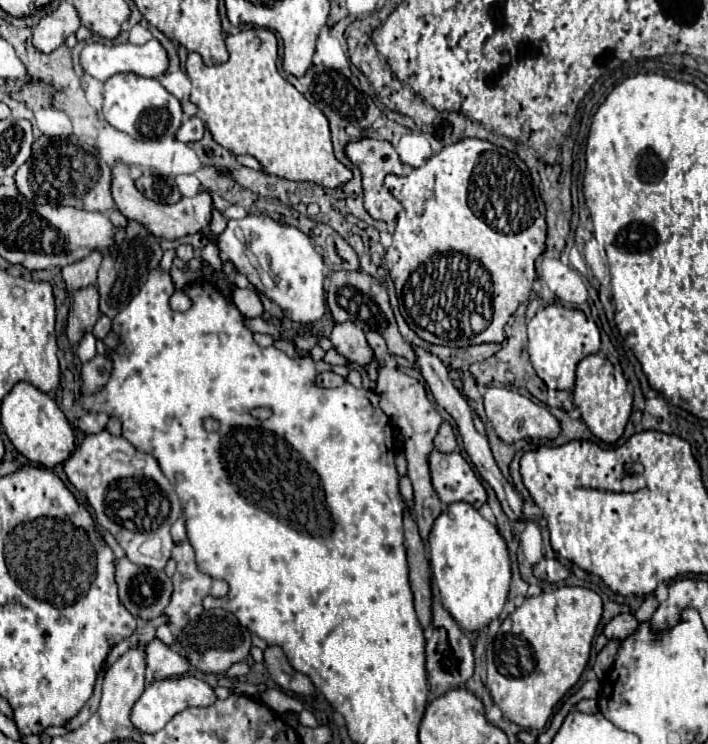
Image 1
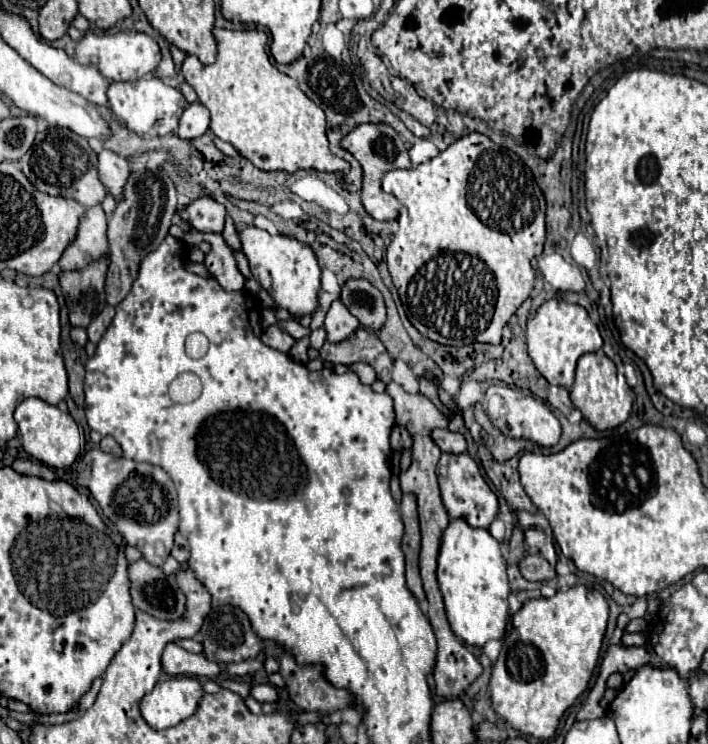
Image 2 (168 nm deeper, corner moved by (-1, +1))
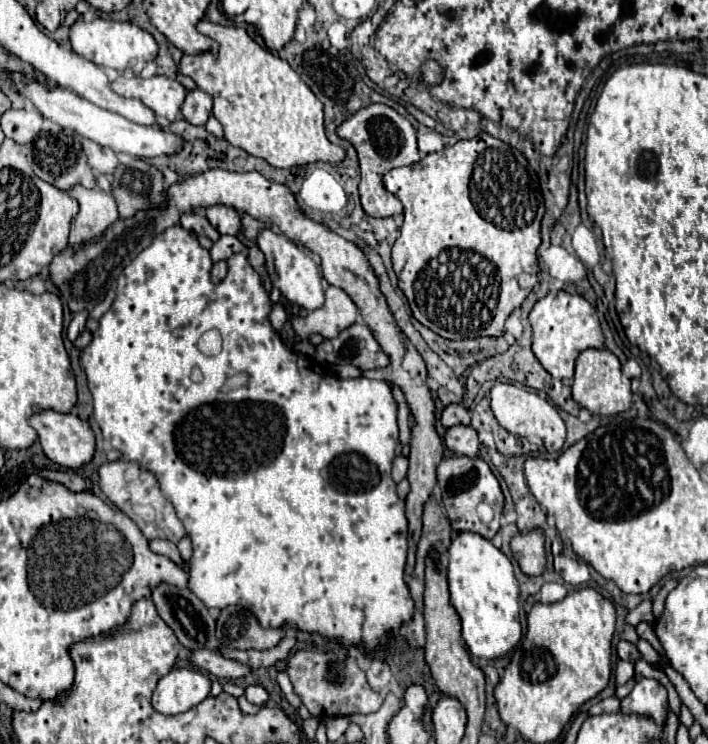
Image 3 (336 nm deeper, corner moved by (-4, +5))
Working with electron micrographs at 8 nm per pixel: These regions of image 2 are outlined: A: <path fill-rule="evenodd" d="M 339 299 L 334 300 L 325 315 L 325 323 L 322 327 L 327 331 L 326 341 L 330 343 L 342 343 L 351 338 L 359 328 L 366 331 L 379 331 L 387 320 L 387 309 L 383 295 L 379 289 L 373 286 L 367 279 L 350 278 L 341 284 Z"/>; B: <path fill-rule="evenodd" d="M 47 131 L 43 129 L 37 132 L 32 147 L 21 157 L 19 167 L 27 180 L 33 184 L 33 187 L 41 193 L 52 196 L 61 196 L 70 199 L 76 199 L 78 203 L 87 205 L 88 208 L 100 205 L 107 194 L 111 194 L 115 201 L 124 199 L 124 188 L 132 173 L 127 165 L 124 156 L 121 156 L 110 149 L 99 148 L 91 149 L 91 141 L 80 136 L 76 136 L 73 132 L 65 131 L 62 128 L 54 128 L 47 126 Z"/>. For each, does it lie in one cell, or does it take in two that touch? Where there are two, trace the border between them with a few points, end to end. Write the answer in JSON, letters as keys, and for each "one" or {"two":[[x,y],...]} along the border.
{"A":{"two":[[337,300],[355,317],[360,327]]},"B":{"two":[[97,149],[96,165],[98,179],[108,193]]}}

